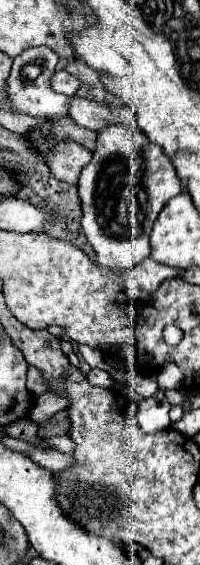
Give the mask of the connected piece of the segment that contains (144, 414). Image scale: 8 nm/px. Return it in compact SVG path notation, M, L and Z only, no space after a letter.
M157 392L151 398L145 398L139 402L139 412L137 412L137 420L141 424L141 430L145 434L155 434L163 428L169 426L169 402L165 398L165 394Z

